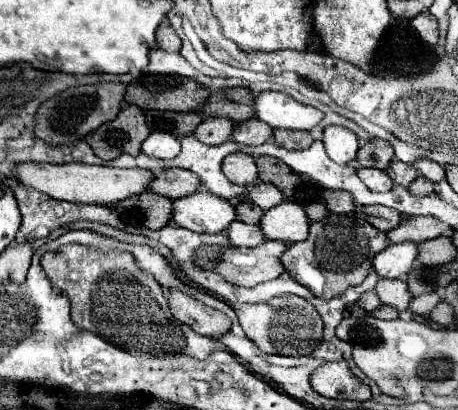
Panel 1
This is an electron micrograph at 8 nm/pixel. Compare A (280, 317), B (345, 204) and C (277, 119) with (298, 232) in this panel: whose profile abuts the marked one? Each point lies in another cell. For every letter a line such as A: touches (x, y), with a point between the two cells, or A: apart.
A: apart
B: apart
C: apart

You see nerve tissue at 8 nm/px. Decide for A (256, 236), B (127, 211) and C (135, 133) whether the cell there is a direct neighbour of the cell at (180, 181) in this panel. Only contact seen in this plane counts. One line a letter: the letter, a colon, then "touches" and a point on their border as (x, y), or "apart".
A: apart
B: touches (160, 195)
C: apart

